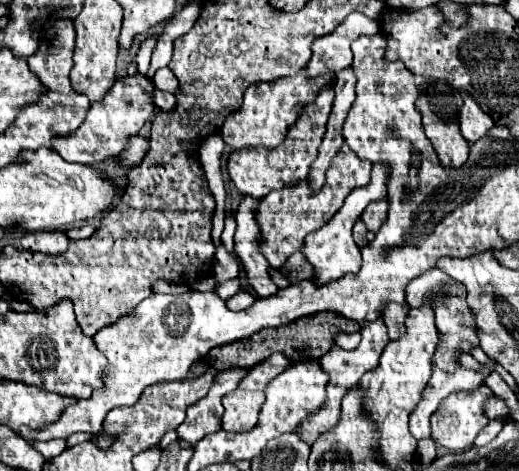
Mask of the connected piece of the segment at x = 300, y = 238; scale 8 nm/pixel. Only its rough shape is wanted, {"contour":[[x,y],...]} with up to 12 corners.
{"contour":[[345,147],[313,193],[309,179],[261,199],[263,255],[279,269],[373,163]]}

